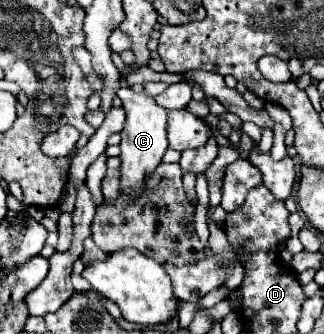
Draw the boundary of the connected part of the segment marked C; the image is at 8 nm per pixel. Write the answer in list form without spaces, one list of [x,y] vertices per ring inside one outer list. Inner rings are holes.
[[[125,88],[117,94],[123,100],[125,110],[125,128],[121,130],[121,192],[127,192],[131,196],[137,196],[143,188],[143,178],[147,172],[151,172],[163,158],[167,150],[167,110],[163,110],[155,98],[147,96],[145,92],[137,94],[137,100],[125,100]]]

